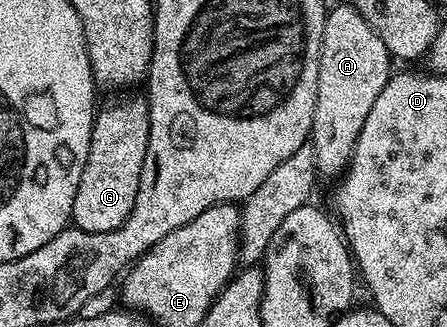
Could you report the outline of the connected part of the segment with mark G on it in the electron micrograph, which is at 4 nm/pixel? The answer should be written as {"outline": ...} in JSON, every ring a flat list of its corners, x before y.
{"outline":[[145,95,114,96,94,113,92,138,88,146,88,162,84,174,80,174,80,186,76,186,76,198,72,202,72,224,81,232,107,232,116,230,132,214,136,202,136,190,140,190,140,170,144,166,144,154,148,150,150,133,150,106]]}

